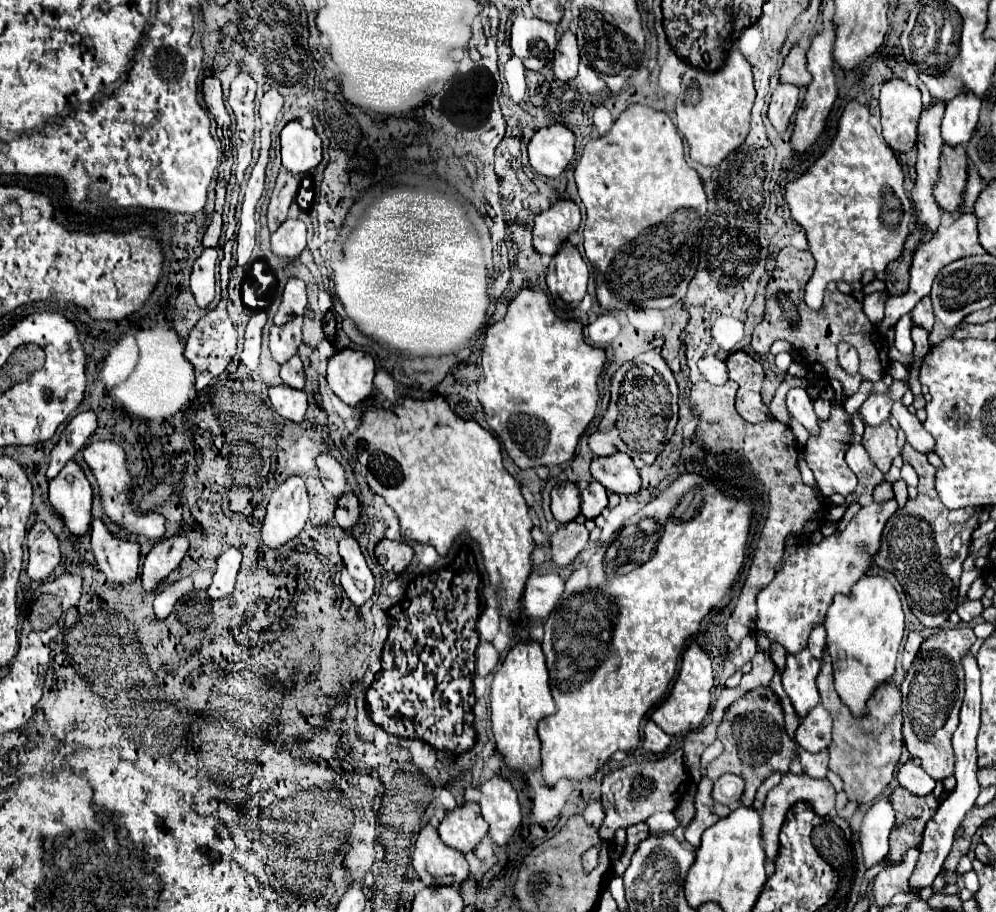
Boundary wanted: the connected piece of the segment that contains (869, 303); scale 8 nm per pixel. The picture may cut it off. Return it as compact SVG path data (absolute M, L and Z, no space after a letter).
M888 290L884 292L876 292L876 294L868 294L864 296L864 312L870 318L872 324L880 324L884 318L884 306L886 306L886 298L888 298Z

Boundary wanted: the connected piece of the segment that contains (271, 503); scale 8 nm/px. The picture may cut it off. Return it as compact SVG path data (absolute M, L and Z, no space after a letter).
M292 476L268 498L260 538L268 548L280 548L296 538L308 520L308 494L302 478Z

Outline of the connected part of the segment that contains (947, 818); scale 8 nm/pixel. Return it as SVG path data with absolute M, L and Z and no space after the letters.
M966 654L964 656L964 670L966 670L966 696L964 696L964 704L960 710L960 726L954 732L952 738L952 746L954 746L954 754L956 754L956 788L952 792L952 796L948 796L946 800L942 800L938 812L926 822L924 828L924 840L920 846L920 858L918 864L910 876L910 888L926 888L934 882L934 878L938 876L950 848L954 842L954 834L960 826L960 822L964 820L966 812L974 806L978 794L980 794L980 784L976 780L976 772L978 772L978 764L976 764L976 734L980 728L980 670L976 664L976 658Z

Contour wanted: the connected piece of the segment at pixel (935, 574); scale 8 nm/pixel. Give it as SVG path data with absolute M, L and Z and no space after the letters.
M904 446L904 460L908 460L918 472L918 496L908 500L904 508L898 508L882 532L882 546L874 562L882 568L882 560L894 560L890 570L906 592L908 606L926 628L942 628L948 616L956 608L962 562L968 558L972 532L980 526L980 508L948 510L934 488L936 468L928 458L916 452L912 446Z

